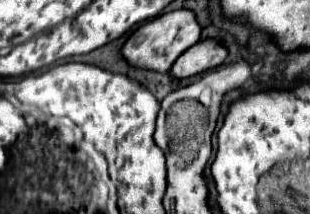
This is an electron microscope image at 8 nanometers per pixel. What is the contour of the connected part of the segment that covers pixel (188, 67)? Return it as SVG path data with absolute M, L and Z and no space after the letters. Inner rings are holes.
M212 39L200 41L196 45L192 45L188 51L184 51L176 59L176 63L170 69L170 75L174 79L194 77L198 73L204 73L204 71L220 67L224 63L226 55L228 55L228 51L218 41L212 41Z

